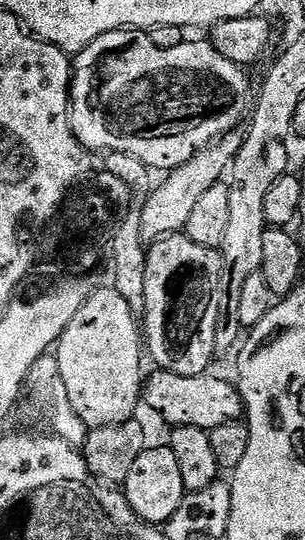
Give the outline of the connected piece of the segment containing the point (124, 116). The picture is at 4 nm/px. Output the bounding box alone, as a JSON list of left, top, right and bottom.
[70,30,252,173]

